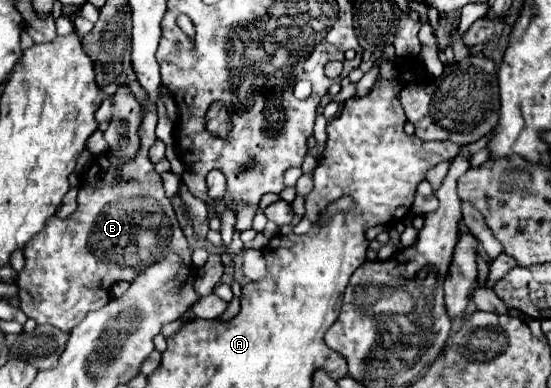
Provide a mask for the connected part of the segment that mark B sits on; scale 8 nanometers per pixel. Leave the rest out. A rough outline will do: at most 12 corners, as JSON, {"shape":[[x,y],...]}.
{"shape":[[101,154],[75,214],[25,248],[27,318],[71,332],[111,286],[177,254],[191,264],[147,154]]}

